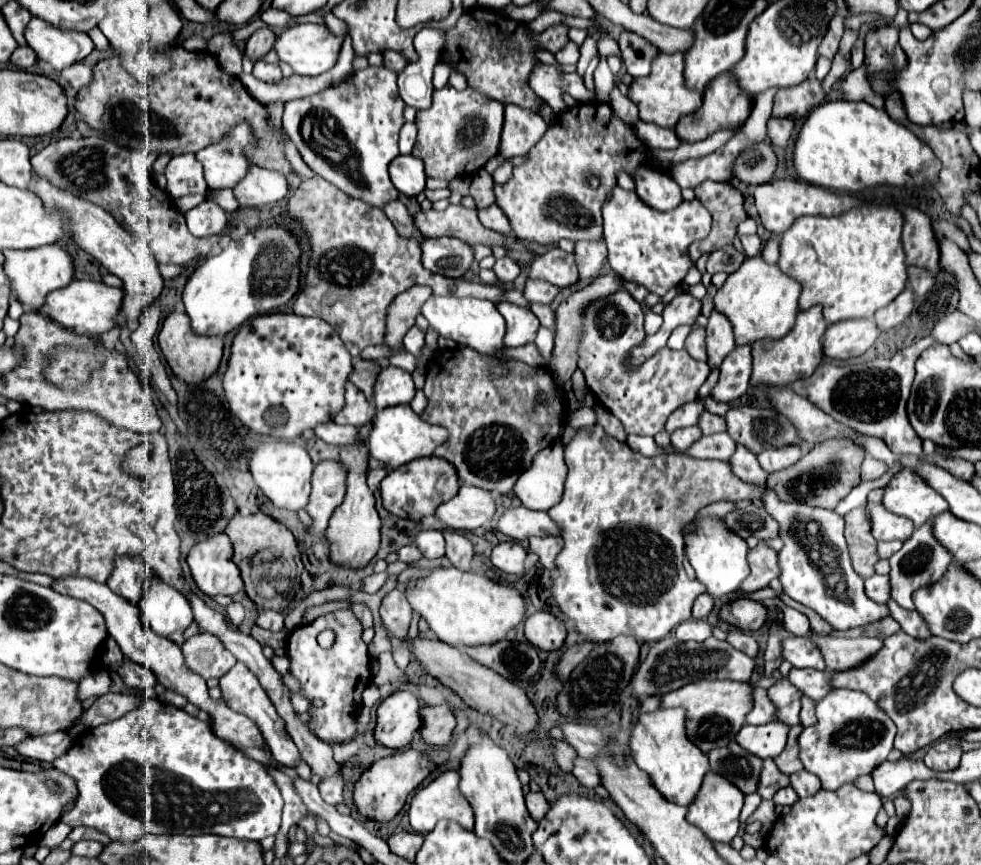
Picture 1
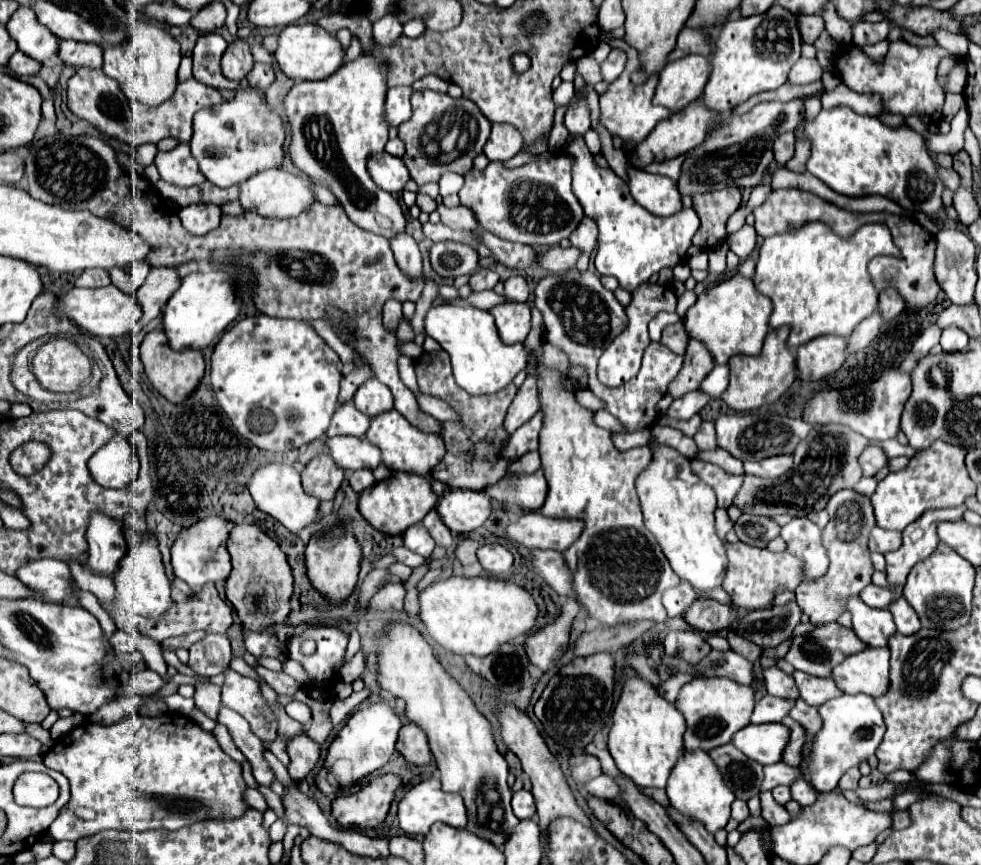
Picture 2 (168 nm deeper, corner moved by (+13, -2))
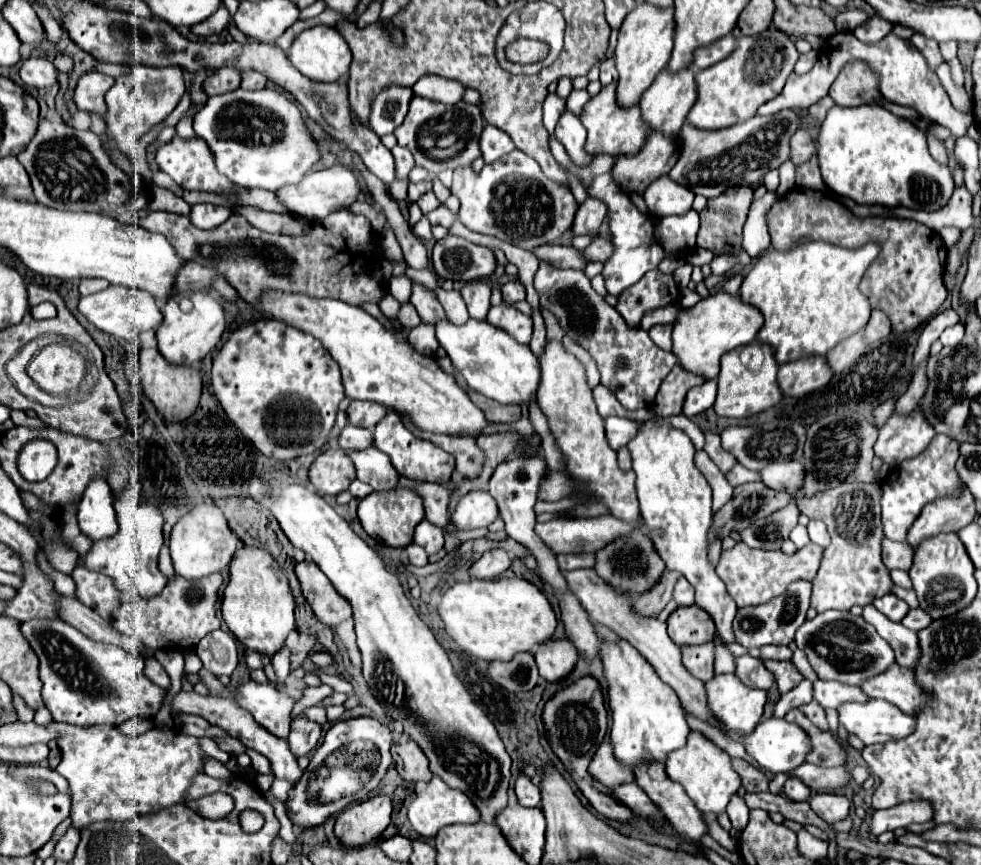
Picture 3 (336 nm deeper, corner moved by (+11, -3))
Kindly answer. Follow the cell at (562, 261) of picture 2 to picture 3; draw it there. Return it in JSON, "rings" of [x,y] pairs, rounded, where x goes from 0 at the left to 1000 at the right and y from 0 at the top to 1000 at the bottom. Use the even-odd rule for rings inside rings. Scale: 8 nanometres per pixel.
{"rings":[[[606,275],[606,280],[595,289],[595,296],[601,303],[618,303],[618,298],[622,298],[624,291],[626,291],[626,284],[624,284],[622,277]]]}

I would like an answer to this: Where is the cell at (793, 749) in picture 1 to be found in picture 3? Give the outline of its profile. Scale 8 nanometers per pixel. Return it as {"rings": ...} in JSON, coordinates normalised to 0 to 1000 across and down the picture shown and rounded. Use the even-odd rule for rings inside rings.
{"rings":[[[813,818],[805,821],[799,832],[805,832],[809,837],[813,837],[828,855],[828,869],[824,872],[824,881],[838,886],[838,888],[846,888],[846,886],[860,886],[862,883],[862,869],[856,862],[854,853],[848,851],[846,846],[834,844]]]}

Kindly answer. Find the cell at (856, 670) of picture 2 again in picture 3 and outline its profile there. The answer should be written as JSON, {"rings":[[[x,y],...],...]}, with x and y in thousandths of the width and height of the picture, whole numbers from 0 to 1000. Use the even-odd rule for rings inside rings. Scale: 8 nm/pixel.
{"rings":[[[915,768],[907,770],[901,779],[889,782],[879,791],[879,798],[887,807],[899,807],[913,814],[919,823],[934,828],[940,821],[940,814],[948,812],[948,802],[944,802],[936,788],[932,788],[932,775],[919,772]]]}

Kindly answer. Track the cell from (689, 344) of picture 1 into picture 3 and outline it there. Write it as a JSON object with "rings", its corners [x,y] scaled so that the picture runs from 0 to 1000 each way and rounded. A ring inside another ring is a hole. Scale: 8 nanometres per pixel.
{"rings":[[[669,375],[661,382],[661,388],[667,393],[667,398],[675,405],[683,405],[685,402],[685,375]]]}

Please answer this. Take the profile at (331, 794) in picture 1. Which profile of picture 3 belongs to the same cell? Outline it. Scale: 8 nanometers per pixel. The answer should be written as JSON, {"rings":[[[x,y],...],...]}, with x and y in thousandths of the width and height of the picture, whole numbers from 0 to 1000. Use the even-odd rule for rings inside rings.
{"rings":[[[310,825],[302,828],[298,832],[298,844],[296,844],[296,851],[294,851],[296,867],[302,874],[314,874],[322,865],[324,855],[326,855],[326,849],[328,849],[326,837],[312,830]]]}

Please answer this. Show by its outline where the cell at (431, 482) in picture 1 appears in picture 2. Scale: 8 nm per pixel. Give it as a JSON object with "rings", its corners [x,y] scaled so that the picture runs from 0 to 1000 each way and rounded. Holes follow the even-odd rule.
{"rings":[[[406,545],[400,547],[393,556],[385,556],[383,561],[379,561],[379,565],[373,565],[367,572],[365,588],[371,595],[371,600],[385,614],[396,618],[408,618],[418,607],[430,602],[444,586],[444,582],[446,582],[446,572],[442,570],[440,558],[434,549]]]}

